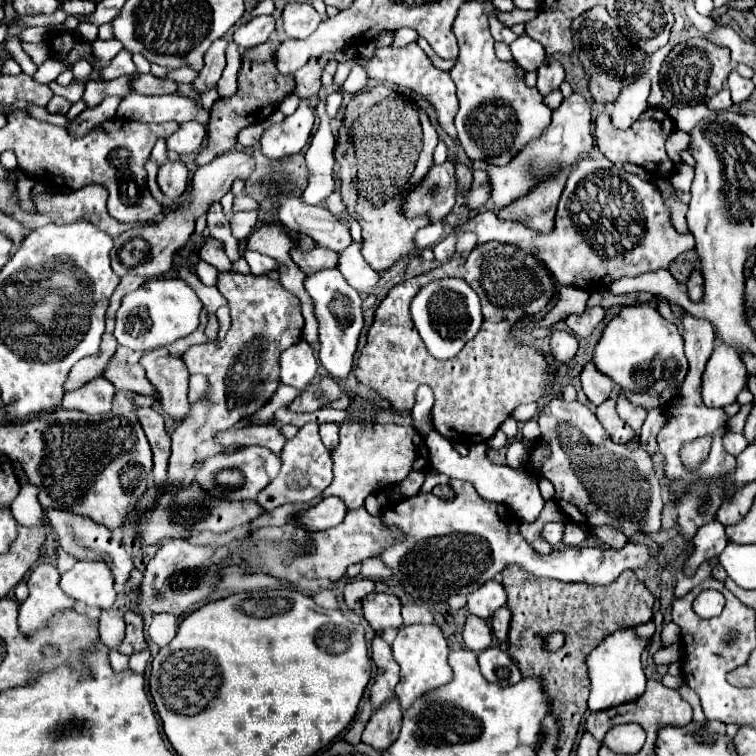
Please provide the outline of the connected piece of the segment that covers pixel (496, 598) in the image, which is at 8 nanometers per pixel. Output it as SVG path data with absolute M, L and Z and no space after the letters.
M496 580L486 582L484 586L480 586L480 590L468 596L468 610L480 618L490 618L504 604L506 604L506 592L502 584Z

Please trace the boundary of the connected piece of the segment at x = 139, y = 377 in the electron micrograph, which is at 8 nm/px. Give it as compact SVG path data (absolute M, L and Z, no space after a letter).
M116 356L108 362L104 378L110 380L118 390L132 390L136 394L156 394L152 384L146 380L144 368L140 364L128 364L124 360L118 360Z

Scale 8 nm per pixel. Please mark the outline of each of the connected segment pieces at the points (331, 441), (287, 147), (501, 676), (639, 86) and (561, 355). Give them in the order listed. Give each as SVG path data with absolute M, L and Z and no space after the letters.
M322 424L320 438L328 450L334 450L338 446L338 424Z
M302 99L296 112L287 116L280 124L272 125L264 130L260 148L272 160L280 160L284 156L300 152L314 126L314 112L307 100Z
M488 648L478 654L478 664L482 670L482 676L488 682L500 684L500 686L510 686L522 680L520 670L514 660L510 660L510 654L500 650L500 648Z
M642 74L630 88L620 92L614 104L614 124L618 128L628 128L646 108L648 108L648 94L650 94L650 78Z
M556 330L556 332L552 332L550 348L552 348L554 362L558 366L564 366L564 364L568 364L576 356L576 352L578 352L578 340L570 332Z

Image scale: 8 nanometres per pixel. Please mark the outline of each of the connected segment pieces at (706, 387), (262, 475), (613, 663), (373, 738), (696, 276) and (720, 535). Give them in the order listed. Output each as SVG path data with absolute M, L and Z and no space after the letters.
M722 344L714 348L702 374L702 400L706 406L722 408L736 402L746 382L746 366L734 346Z
M246 446L234 454L216 454L204 460L196 474L198 484L214 496L224 496L228 500L254 500L260 490L264 490L280 470L280 458L262 446Z
M628 628L628 630L618 630L614 634L610 634L596 650L592 650L592 654L586 660L588 674L592 680L590 700L588 700L588 708L592 712L632 702L644 694L644 686L638 686L638 684L646 682L642 662L640 662L640 654L646 648L646 644L648 642L640 640L634 634L634 630Z
M394 696L382 708L374 710L362 734L362 742L368 742L378 752L382 752L382 748L388 748L396 740L400 732L400 720L402 720L402 710L398 698Z
M694 270L690 274L690 280L688 280L688 296L692 302L700 302L702 296L704 296L704 278L702 278L702 272L700 270Z
M710 522L710 524L704 524L696 536L692 538L694 542L694 552L688 560L688 566L684 566L684 572L688 576L694 574L692 568L698 568L704 560L710 560L710 558L716 558L722 548L728 544L728 538L726 538L726 530L720 522Z

